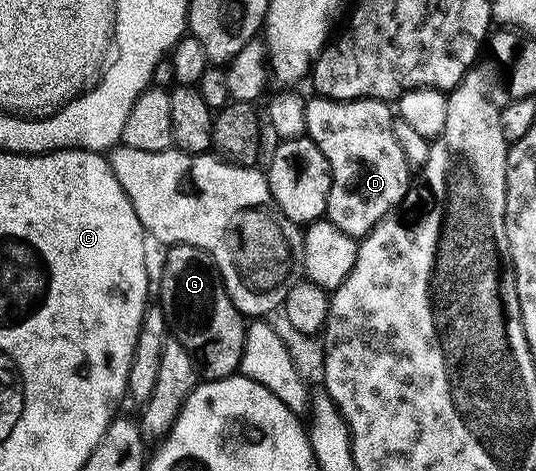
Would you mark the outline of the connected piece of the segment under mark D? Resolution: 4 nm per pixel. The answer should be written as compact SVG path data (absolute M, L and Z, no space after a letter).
M318 95L312 98L303 107L303 126L306 136L321 147L321 155L325 155L329 163L331 186L326 220L341 227L341 231L350 237L362 239L398 210L413 184L413 170L401 151L401 143L397 143L397 135L393 135L392 106L386 101L378 101L376 97L358 97L352 101L330 101L328 97Z

